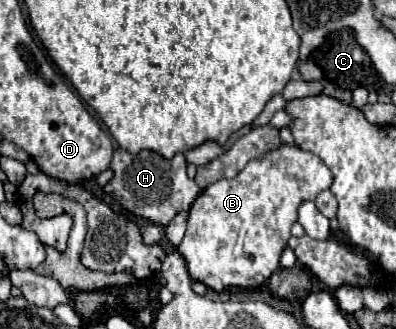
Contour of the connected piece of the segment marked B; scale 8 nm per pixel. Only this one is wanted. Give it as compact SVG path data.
M282 144L280 148L266 152L262 158L250 160L236 178L224 178L204 188L190 208L186 236L178 250L186 260L190 278L204 282L216 292L230 286L258 288L264 284L280 268L280 254L292 236L290 228L298 220L298 206L306 200L314 200L322 190L330 188L330 184L330 170L318 160L318 156L312 156L298 146Z

